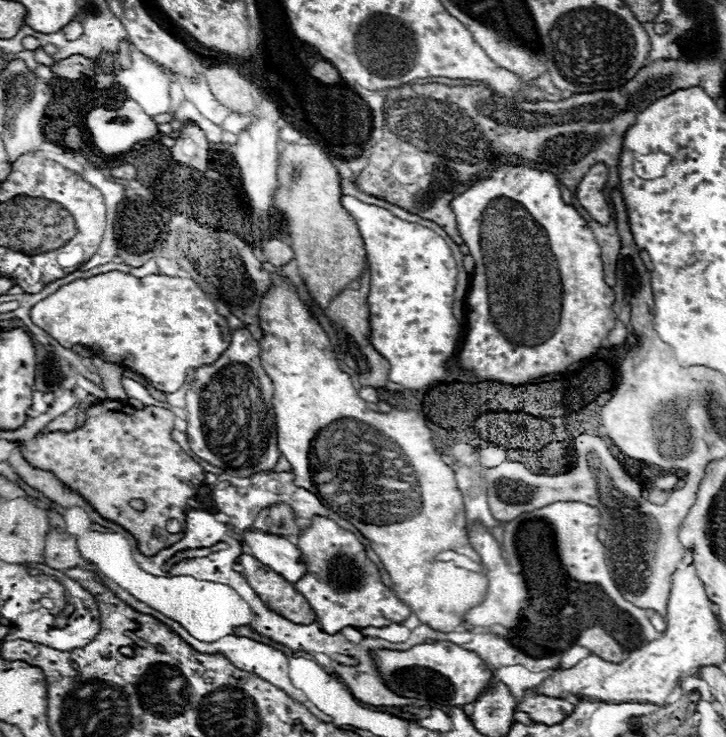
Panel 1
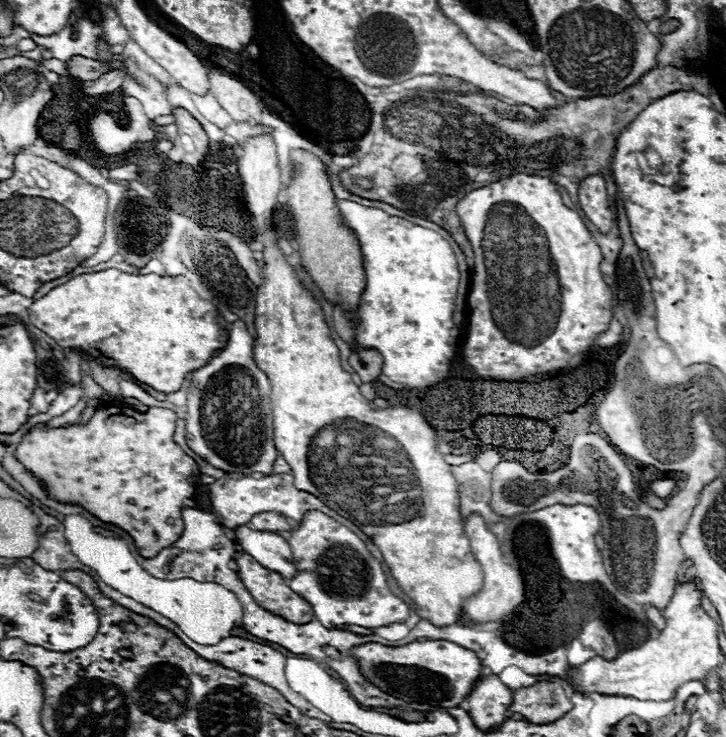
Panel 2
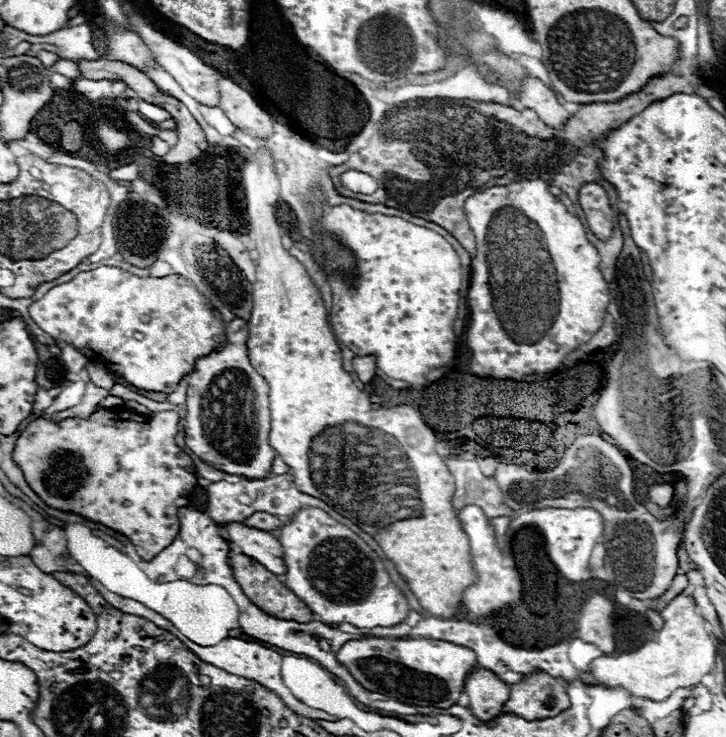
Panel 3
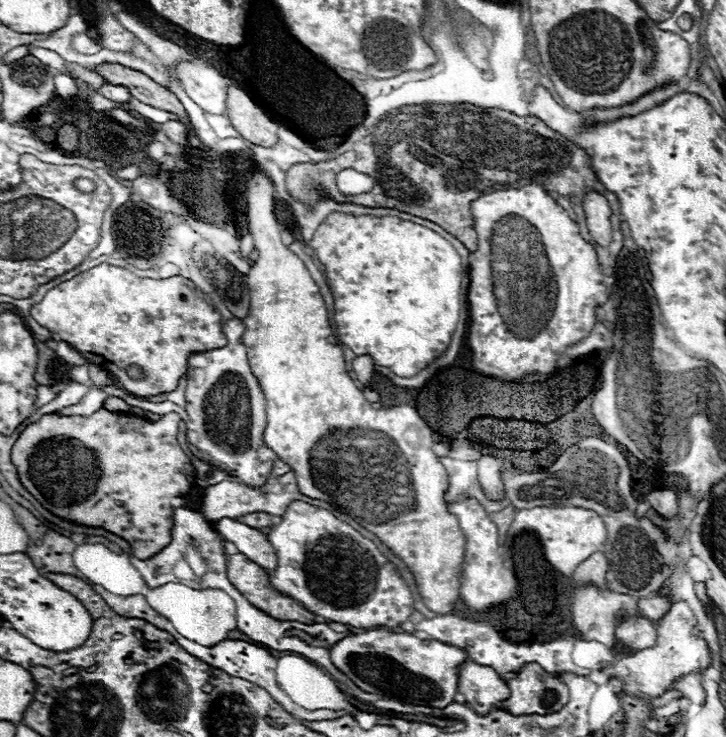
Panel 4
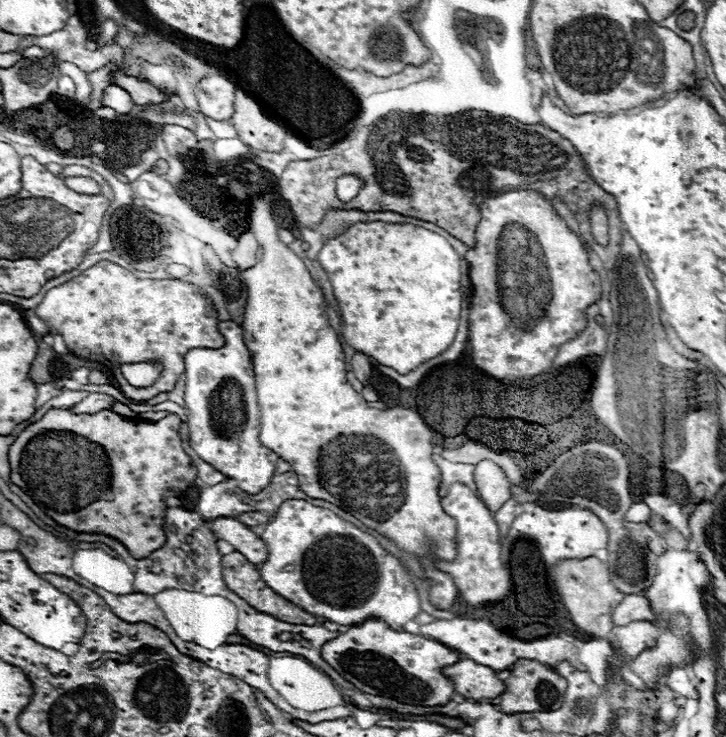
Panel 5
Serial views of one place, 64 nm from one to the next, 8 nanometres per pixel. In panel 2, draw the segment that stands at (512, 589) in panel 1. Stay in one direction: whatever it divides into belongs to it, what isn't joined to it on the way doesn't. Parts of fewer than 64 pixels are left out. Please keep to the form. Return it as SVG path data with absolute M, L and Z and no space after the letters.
M470 514L464 520L464 532L470 538L472 554L474 554L476 562L482 566L482 572L484 572L484 584L482 584L480 592L474 594L474 598L468 598L464 602L464 612L472 622L478 622L478 624L504 622L504 620L510 618L514 608L524 602L524 580L522 580L520 572L516 572L514 568L504 564L500 544L498 544L496 536L490 532L488 524L484 522L484 518L480 514Z

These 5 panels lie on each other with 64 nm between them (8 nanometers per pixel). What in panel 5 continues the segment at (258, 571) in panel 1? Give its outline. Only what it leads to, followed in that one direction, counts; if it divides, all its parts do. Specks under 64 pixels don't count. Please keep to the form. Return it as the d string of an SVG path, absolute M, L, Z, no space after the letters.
M230 552L230 554L224 554L224 556L222 556L222 576L224 576L226 586L228 586L234 594L238 594L242 600L246 600L252 608L256 608L258 612L270 614L270 616L274 616L276 620L290 622L290 624L306 624L306 626L316 624L316 618L314 618L312 614L308 614L306 610L302 610L300 606L288 602L286 598L278 596L274 590L270 590L270 588L262 582L262 578L260 578L256 566L250 564L240 552Z

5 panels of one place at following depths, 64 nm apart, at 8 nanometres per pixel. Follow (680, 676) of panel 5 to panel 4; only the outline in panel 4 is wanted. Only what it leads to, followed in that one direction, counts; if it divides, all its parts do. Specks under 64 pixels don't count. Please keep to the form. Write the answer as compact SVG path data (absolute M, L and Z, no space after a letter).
M682 676L680 680L676 680L672 684L674 690L680 690L686 698L690 698L694 704L702 704L704 702L704 690L702 690L702 684L696 676Z

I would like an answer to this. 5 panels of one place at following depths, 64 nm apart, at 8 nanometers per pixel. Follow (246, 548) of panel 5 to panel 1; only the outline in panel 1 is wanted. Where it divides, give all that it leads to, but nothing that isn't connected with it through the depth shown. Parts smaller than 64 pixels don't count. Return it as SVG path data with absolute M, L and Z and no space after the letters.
M246 530L242 544L256 560L266 564L270 570L284 576L288 582L296 582L304 576L304 564L300 562L300 550L286 538L266 534L258 530Z

